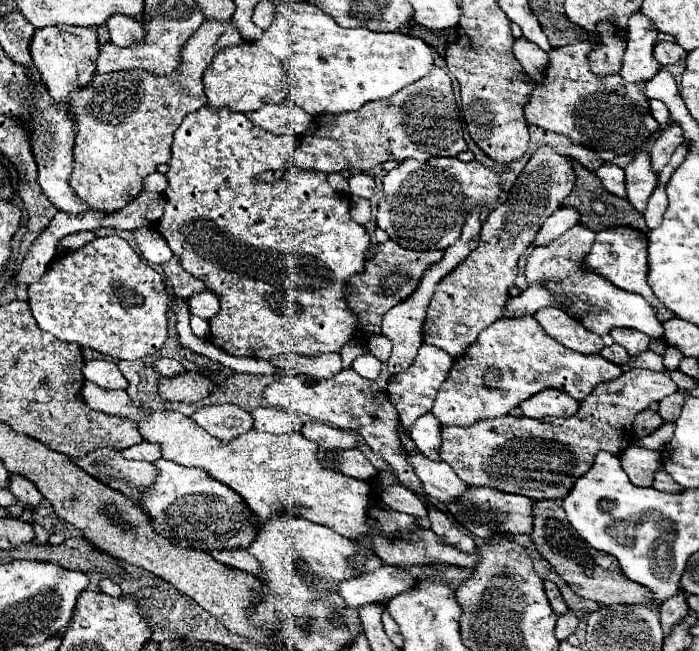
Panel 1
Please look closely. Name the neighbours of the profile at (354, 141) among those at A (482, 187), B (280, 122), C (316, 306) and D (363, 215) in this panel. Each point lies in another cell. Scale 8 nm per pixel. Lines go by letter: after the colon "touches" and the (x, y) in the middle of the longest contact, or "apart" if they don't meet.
A: touches (427, 159)
B: touches (308, 127)
C: touches (303, 169)
D: apart

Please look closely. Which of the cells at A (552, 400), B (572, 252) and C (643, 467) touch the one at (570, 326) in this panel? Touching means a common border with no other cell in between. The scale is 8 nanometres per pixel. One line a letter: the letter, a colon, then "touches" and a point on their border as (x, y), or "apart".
A: apart
B: touches (580, 324)
C: apart

